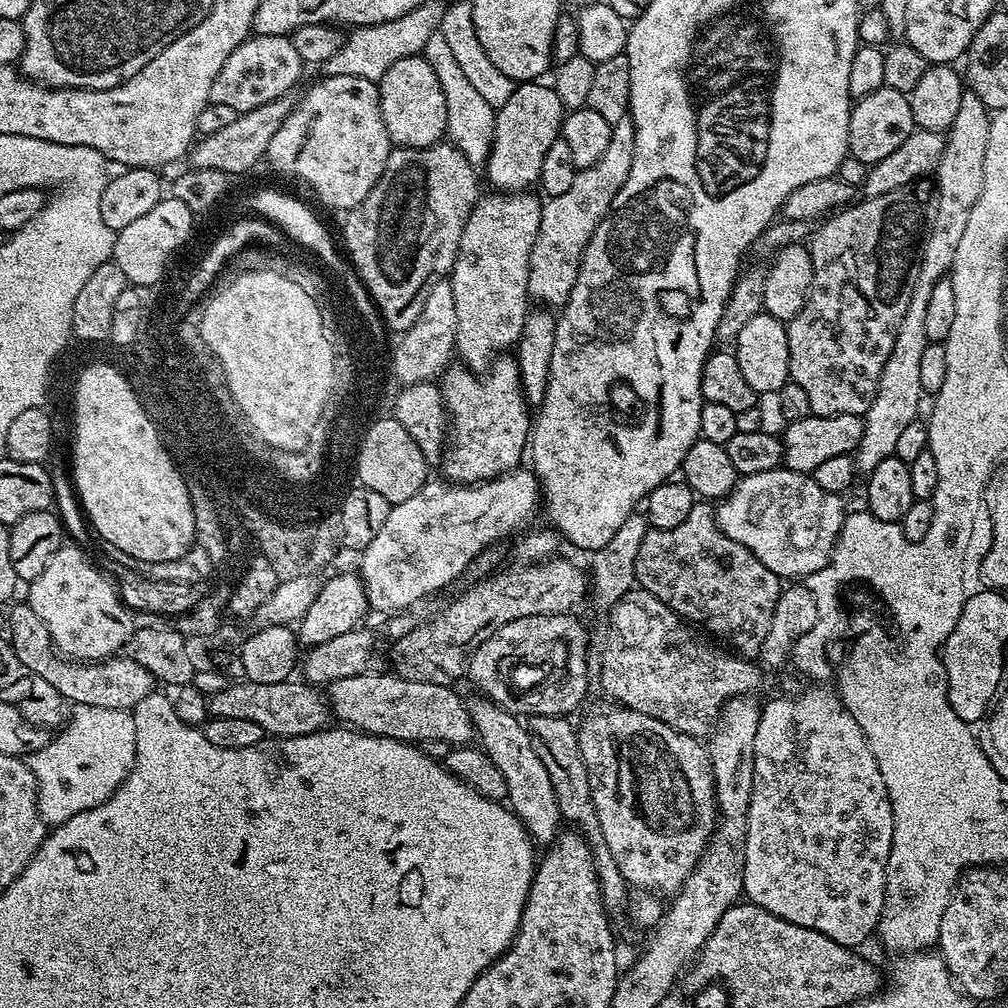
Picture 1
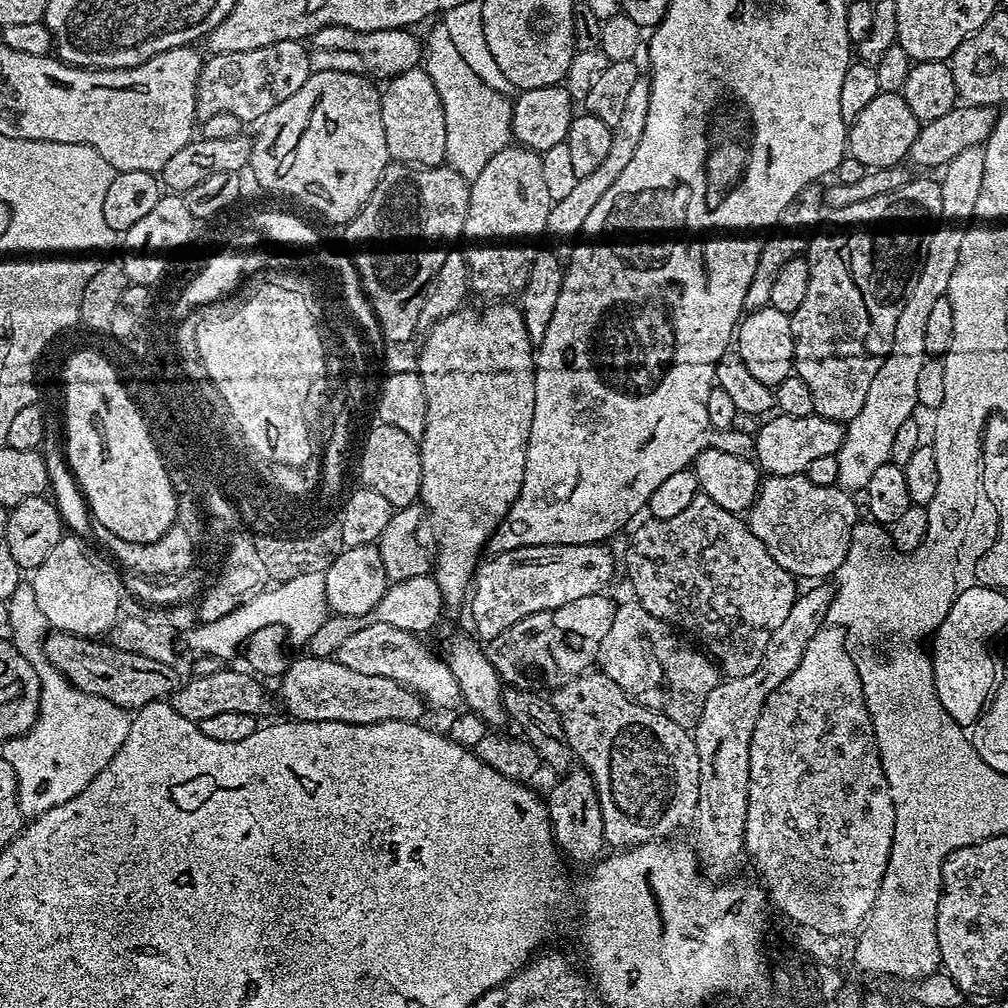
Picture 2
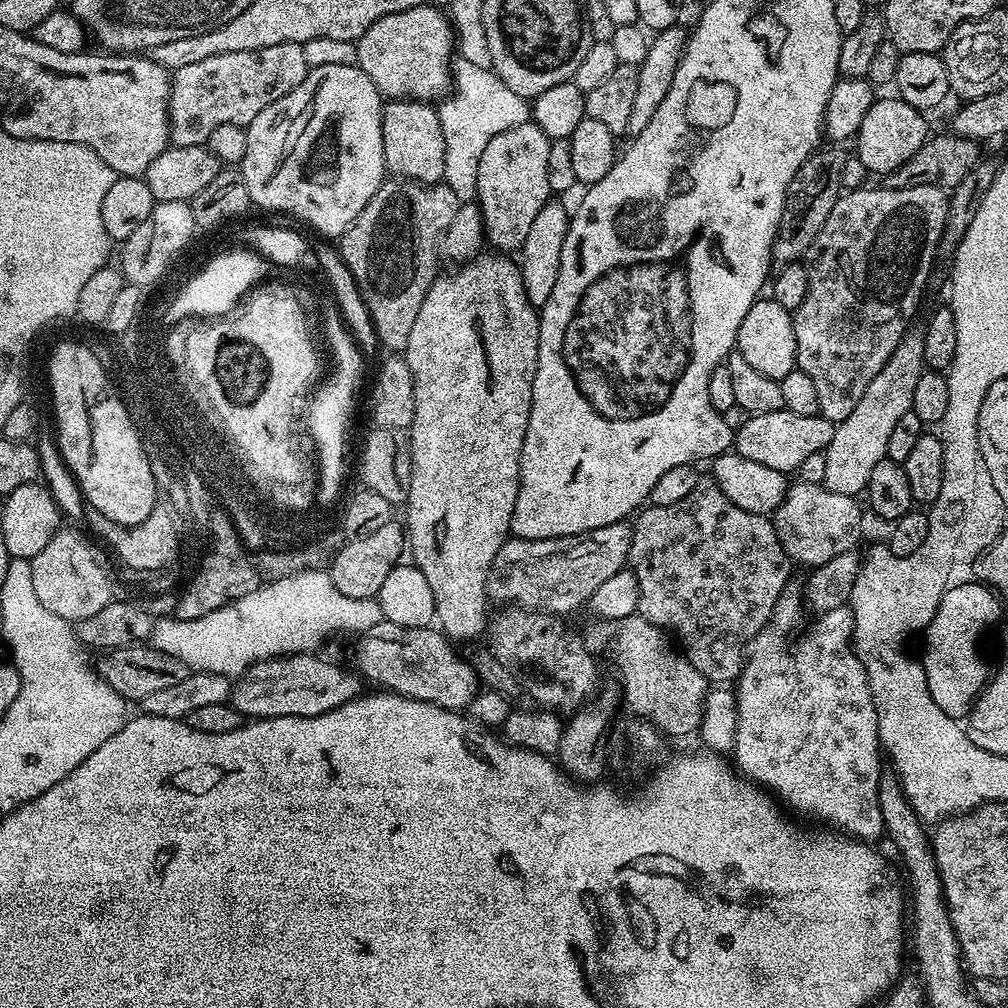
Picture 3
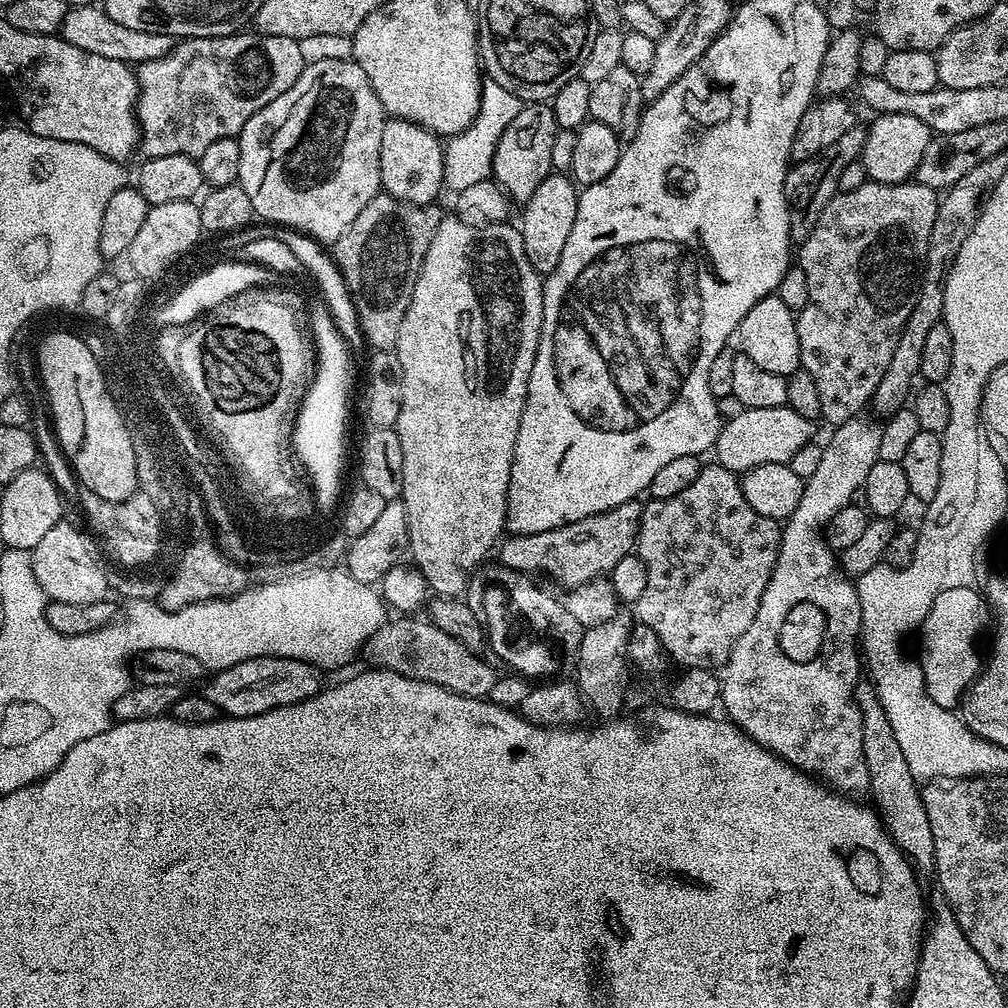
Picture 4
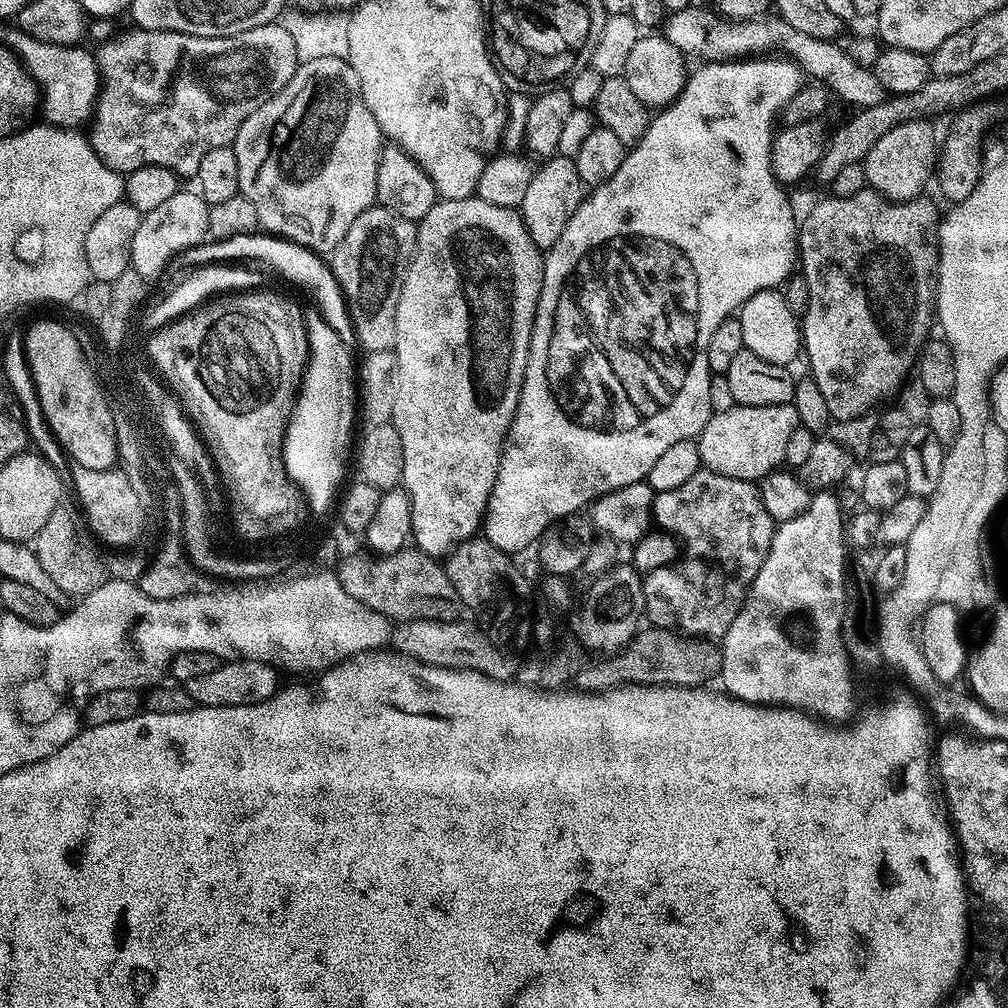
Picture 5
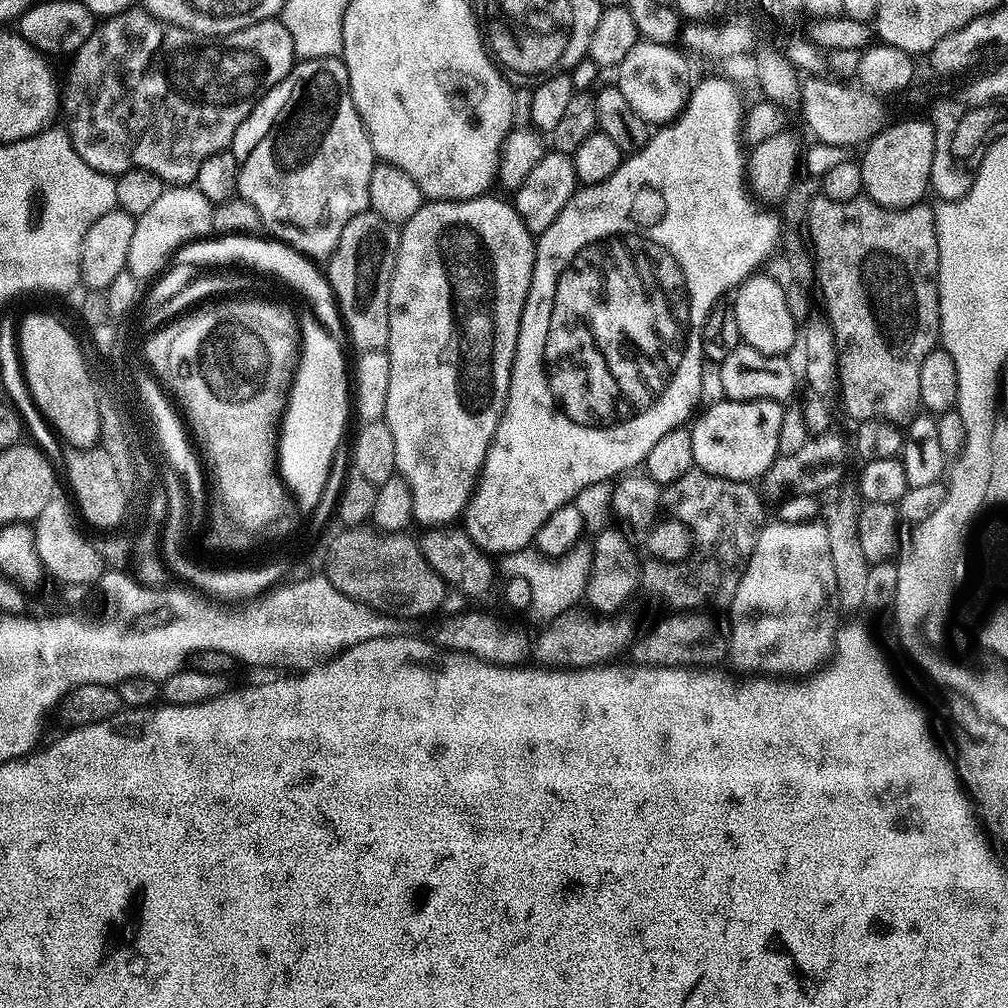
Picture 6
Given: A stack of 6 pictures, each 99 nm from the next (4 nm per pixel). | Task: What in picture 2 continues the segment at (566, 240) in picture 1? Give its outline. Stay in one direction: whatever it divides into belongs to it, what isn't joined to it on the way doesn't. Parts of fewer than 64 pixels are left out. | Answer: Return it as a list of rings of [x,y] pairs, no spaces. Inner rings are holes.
[[[644,78],[634,82],[634,90],[630,90],[628,101],[626,101],[626,110],[622,113],[622,119],[618,121],[618,126],[612,129],[612,141],[610,142],[610,151],[607,152],[606,159],[598,165],[598,170],[594,170],[594,174],[582,176],[578,186],[574,186],[574,191],[566,198],[553,203],[547,226],[549,233],[553,232],[556,236],[572,236],[576,232],[577,235],[583,229],[590,210],[594,210],[598,198],[602,198],[602,194],[606,194],[606,190],[610,190],[610,186],[614,186],[614,181],[618,178],[618,174],[622,174],[622,170],[626,170],[626,165],[630,162],[630,158],[634,158],[634,153],[638,150],[638,142],[642,142],[642,130],[646,130],[648,86],[649,81]]]

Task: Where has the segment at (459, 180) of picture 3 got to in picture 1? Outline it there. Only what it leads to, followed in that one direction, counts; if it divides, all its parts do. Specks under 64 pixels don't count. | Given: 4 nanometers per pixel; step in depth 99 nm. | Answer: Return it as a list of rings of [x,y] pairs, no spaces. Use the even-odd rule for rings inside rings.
[[[438,31],[432,34],[429,41],[426,42],[422,55],[438,74],[439,85],[442,86],[443,96],[446,98],[449,141],[456,148],[462,150],[462,154],[465,154],[473,167],[483,167],[487,163],[489,152],[492,149],[493,131],[496,128],[495,109],[486,100],[483,100],[469,83],[453,57],[453,51],[451,51],[444,33]]]

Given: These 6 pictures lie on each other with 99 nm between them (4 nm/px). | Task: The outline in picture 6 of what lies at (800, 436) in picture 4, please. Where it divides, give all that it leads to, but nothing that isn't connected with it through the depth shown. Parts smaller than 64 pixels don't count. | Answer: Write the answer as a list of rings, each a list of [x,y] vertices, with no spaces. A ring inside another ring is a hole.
[[[725,398],[716,404],[707,405],[695,417],[690,428],[694,442],[695,467],[701,468],[703,472],[714,474],[718,478],[749,482],[756,482],[759,476],[761,479],[767,473],[768,467],[780,455],[784,409],[785,405],[779,400]]]

